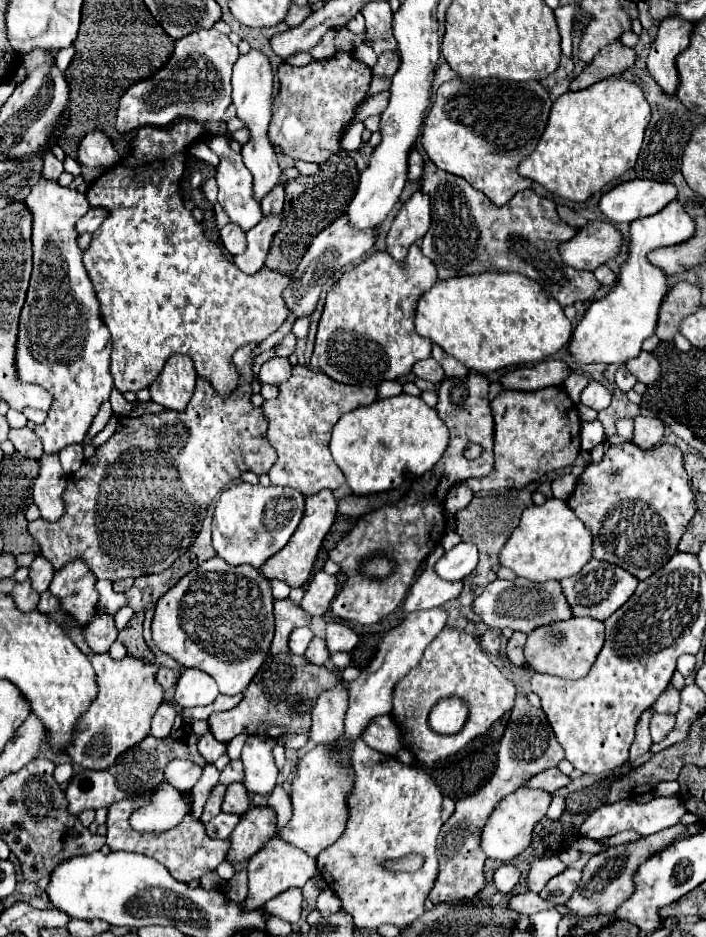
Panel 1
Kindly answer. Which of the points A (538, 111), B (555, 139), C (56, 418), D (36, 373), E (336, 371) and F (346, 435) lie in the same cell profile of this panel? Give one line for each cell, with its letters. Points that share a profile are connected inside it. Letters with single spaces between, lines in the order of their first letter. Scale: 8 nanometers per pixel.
A
B
C D
E
F

